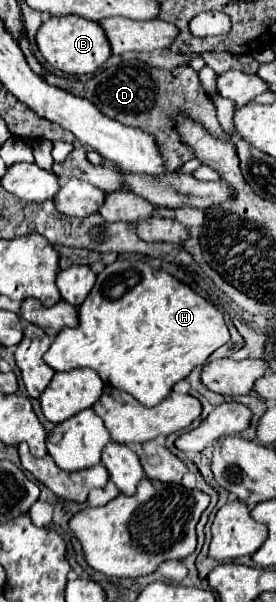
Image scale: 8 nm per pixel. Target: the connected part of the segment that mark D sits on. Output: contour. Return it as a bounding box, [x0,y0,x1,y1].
[46,58,224,170]

